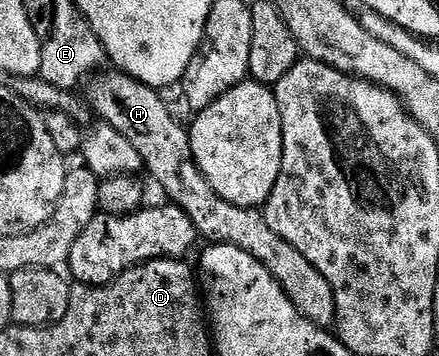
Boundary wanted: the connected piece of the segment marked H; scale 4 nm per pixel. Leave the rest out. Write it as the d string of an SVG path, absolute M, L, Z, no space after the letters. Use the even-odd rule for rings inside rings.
M105 69L88 80L89 95L87 102L92 114L102 123L110 123L135 149L139 149L139 157L143 161L144 170L165 190L170 204L187 213L195 225L198 236L210 244L226 243L243 249L243 253L251 253L279 281L283 293L299 309L303 317L307 317L317 327L332 328L337 322L337 306L335 293L331 285L327 285L327 277L295 249L271 225L267 225L264 214L260 210L248 207L236 207L231 201L223 201L215 189L203 177L199 165L191 153L191 141L186 124L180 123L169 112L169 107L160 99L158 92L137 79L132 79L124 71Z

